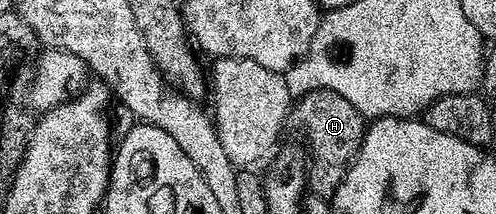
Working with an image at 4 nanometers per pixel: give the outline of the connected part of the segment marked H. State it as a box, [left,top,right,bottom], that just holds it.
[290,89,366,198]

